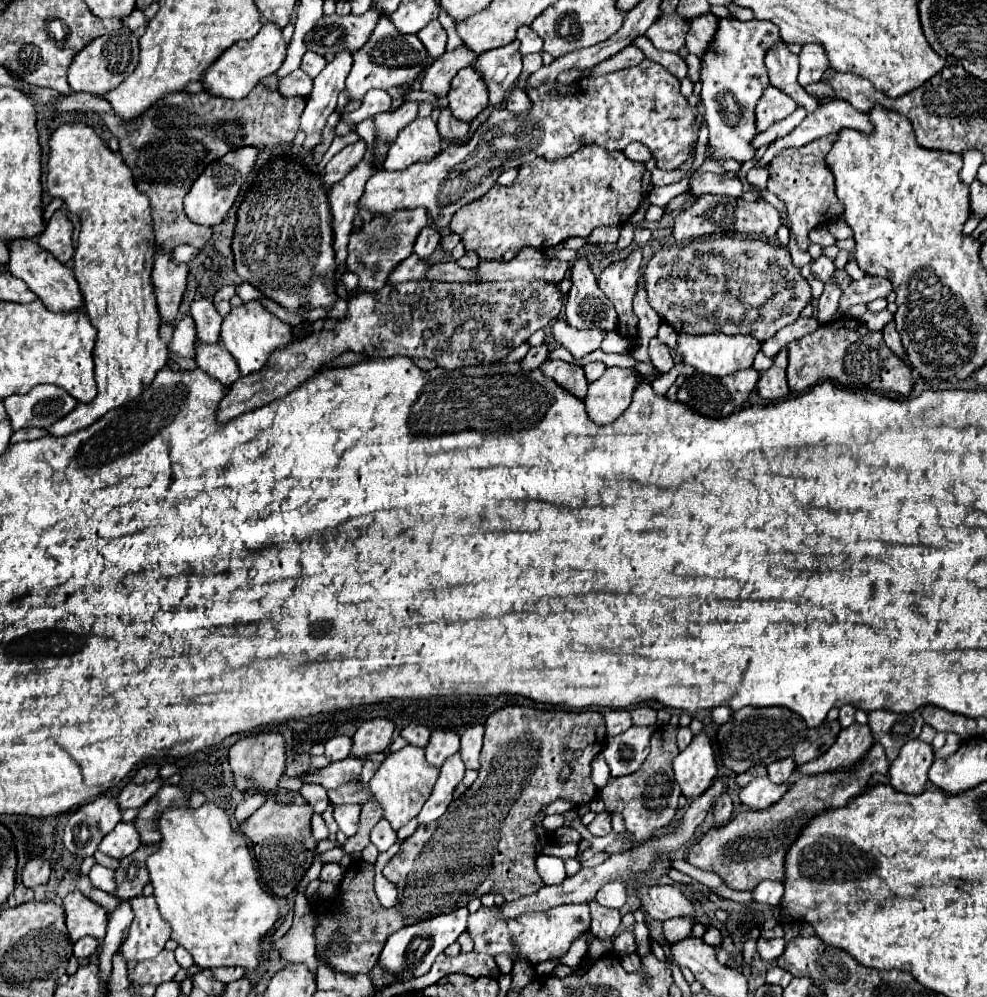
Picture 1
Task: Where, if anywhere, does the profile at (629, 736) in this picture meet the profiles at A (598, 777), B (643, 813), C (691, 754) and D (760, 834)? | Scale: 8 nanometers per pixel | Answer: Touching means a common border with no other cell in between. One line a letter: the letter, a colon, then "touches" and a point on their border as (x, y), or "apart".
A: touches (607, 763)
B: touches (642, 762)
C: apart
D: apart

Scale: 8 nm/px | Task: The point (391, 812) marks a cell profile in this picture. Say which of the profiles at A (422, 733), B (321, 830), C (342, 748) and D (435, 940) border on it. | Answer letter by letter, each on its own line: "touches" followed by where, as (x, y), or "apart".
A: touches (415, 745)
B: apart
C: apart
D: apart

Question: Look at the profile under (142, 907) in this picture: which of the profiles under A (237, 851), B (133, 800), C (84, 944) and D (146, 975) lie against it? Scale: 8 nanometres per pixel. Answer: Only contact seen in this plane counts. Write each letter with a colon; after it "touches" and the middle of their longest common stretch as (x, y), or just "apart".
A: touches (162, 916)
B: apart
C: apart
D: touches (151, 958)

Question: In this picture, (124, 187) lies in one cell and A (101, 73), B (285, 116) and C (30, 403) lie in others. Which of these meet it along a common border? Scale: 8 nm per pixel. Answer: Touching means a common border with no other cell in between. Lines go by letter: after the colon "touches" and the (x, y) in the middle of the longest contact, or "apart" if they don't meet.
A: apart
B: touches (143, 194)
C: touches (62, 416)

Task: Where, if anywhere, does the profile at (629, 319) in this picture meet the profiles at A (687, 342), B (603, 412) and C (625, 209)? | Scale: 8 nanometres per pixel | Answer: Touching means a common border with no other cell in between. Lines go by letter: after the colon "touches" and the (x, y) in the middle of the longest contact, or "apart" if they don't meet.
A: apart
B: apart
C: apart

